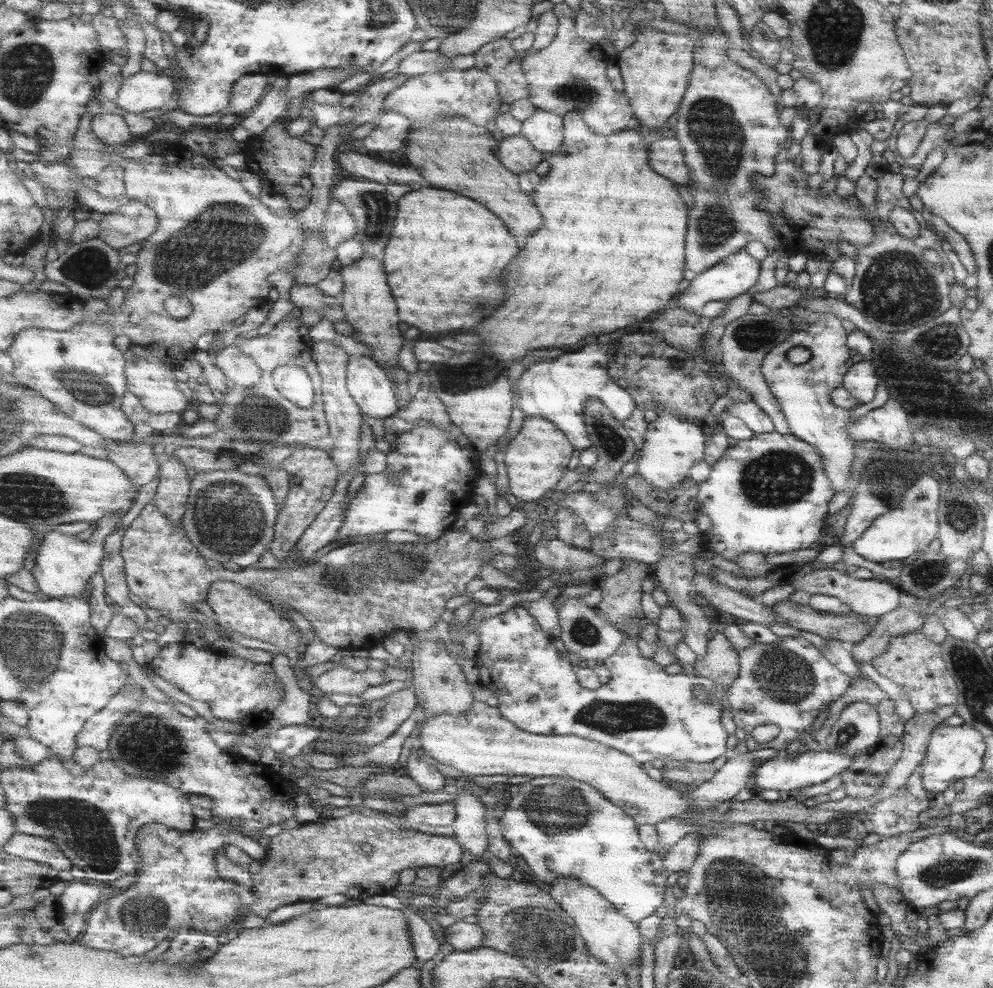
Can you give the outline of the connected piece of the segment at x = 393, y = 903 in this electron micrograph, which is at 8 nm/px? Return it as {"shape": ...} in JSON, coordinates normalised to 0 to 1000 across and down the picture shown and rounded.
{"shape":[[[384,905],[384,907],[372,909],[372,911],[368,911],[368,913],[370,913],[370,915],[376,915],[376,917],[390,917],[390,919],[396,919],[396,921],[404,921],[404,923],[410,927],[412,947],[414,947],[414,951],[416,951],[416,960],[418,960],[420,976],[422,976],[422,978],[426,978],[428,974],[436,972],[438,966],[444,962],[444,955],[442,955],[440,949],[438,949],[436,937],[432,937],[430,931],[426,931],[422,925],[418,925],[416,919],[410,919],[408,915],[404,915],[402,909],[394,907],[394,905]]]}

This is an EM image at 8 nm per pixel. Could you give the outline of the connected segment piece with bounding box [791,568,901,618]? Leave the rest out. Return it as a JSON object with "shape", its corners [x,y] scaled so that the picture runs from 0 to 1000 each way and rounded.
{"shape":[[[847,575],[815,579],[815,581],[807,583],[805,587],[797,587],[797,593],[799,593],[803,599],[805,599],[805,597],[807,597],[807,599],[815,599],[817,603],[837,603],[837,605],[843,605],[849,613],[857,615],[859,621],[869,623],[869,626],[887,626],[887,623],[895,621],[897,617],[905,615],[905,605],[907,605],[907,599],[905,599],[903,593],[897,593],[895,589],[855,585]]]}

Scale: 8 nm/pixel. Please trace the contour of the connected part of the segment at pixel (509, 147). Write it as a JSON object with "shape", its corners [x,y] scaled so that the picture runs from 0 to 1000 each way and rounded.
{"shape":[[[525,136],[519,140],[507,140],[503,148],[503,160],[509,164],[511,172],[525,176],[531,172],[539,172],[545,166],[547,156],[535,146],[533,140]]]}

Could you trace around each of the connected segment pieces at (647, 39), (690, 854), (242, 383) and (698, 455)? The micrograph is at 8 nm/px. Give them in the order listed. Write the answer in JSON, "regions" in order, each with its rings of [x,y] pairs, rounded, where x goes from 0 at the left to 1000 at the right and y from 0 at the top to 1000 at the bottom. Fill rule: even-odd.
{"regions":[[[[644,26],[639,45],[621,55],[621,67],[629,81],[627,93],[635,99],[635,107],[639,107],[639,119],[644,119],[650,132],[666,132],[672,128],[672,121],[684,113],[692,97],[700,69],[700,40],[664,32],[660,26]]],[[[694,844],[690,846],[678,860],[668,864],[670,868],[670,881],[672,885],[680,883],[694,883],[704,866],[704,856],[706,856],[706,846],[704,844]]],[[[239,348],[221,354],[217,358],[217,368],[229,379],[229,383],[241,393],[257,393],[265,385],[265,372],[255,360],[251,360]]],[[[668,415],[662,421],[662,425],[654,429],[650,451],[641,460],[644,464],[639,464],[644,472],[644,480],[650,482],[650,486],[654,486],[662,496],[676,496],[688,486],[692,486],[696,474],[710,462],[710,453],[704,453],[702,435],[704,433],[700,429],[686,427],[682,425],[682,419],[678,419],[676,415]]]]}

